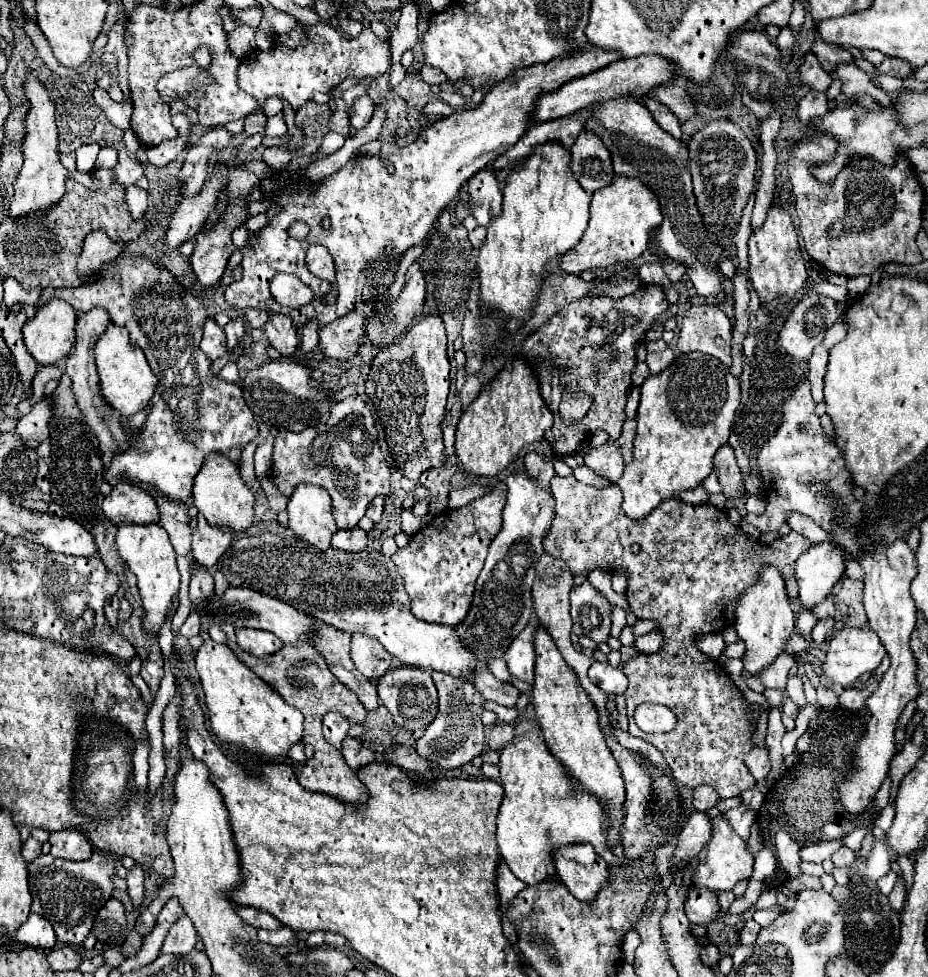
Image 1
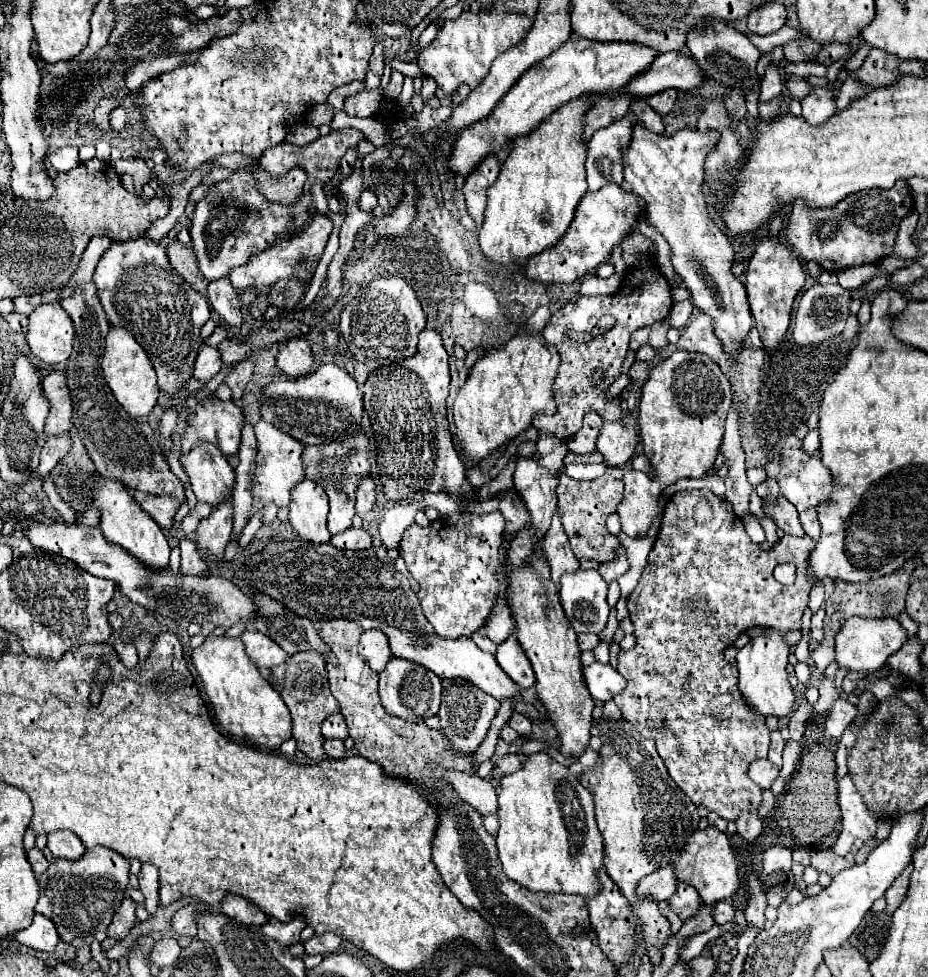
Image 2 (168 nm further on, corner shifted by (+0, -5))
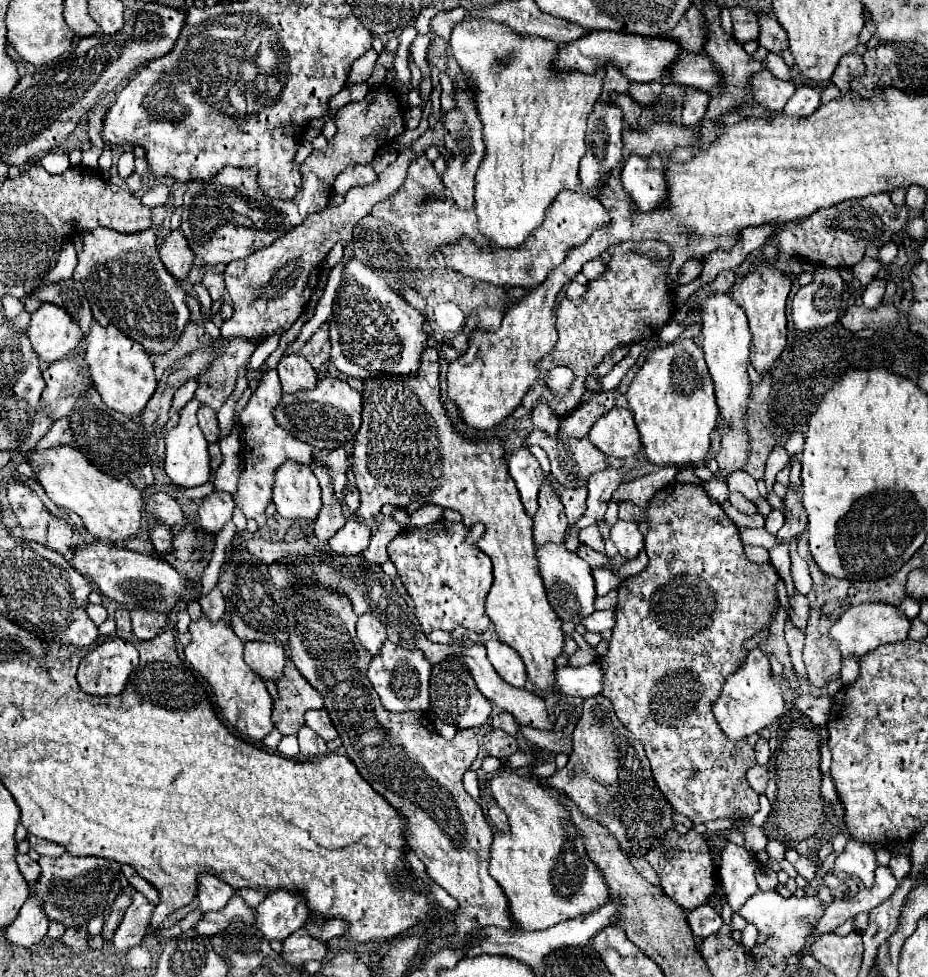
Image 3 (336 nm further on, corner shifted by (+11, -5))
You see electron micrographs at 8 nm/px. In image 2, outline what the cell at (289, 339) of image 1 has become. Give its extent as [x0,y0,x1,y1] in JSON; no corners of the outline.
[278,339,314,377]

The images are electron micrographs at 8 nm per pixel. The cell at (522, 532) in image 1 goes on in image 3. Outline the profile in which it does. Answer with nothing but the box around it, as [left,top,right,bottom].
[507,447,549,517]

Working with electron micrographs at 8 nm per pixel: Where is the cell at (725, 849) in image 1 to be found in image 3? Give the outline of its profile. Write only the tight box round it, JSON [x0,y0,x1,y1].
[647,831,715,911]

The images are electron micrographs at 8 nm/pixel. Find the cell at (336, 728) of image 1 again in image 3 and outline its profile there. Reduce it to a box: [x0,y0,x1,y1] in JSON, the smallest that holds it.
[305,709,337,741]

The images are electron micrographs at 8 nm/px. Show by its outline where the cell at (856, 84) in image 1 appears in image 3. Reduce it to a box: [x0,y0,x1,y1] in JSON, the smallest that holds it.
[765,53,793,81]

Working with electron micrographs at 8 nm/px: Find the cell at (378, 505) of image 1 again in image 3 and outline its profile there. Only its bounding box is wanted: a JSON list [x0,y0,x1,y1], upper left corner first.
[315,447,349,497]

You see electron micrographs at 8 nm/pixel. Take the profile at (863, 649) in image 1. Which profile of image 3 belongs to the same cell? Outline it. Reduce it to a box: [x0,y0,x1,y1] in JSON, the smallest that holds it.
[829,603,909,659]

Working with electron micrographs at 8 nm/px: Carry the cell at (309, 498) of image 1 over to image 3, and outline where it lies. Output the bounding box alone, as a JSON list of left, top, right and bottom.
[273,463,321,521]

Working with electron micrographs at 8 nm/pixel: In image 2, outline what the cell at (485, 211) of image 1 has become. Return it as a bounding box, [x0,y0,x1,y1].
[462,153,500,227]

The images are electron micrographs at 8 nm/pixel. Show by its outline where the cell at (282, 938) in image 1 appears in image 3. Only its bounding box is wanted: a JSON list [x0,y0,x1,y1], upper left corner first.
[255,893,307,941]

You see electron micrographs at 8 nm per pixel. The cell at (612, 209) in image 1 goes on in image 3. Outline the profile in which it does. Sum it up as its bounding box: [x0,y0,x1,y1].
[441,191,611,289]

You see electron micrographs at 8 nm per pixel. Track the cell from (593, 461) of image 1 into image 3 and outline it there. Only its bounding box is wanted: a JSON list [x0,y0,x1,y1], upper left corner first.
[587,407,641,459]

